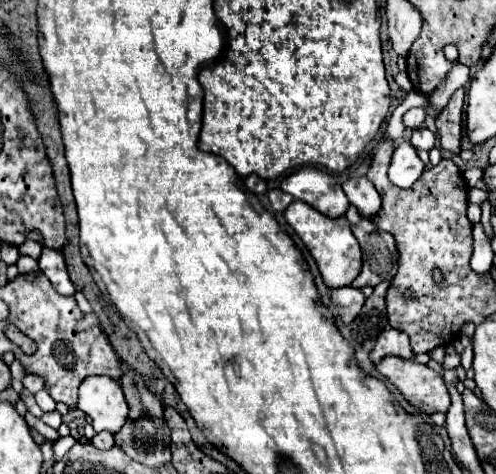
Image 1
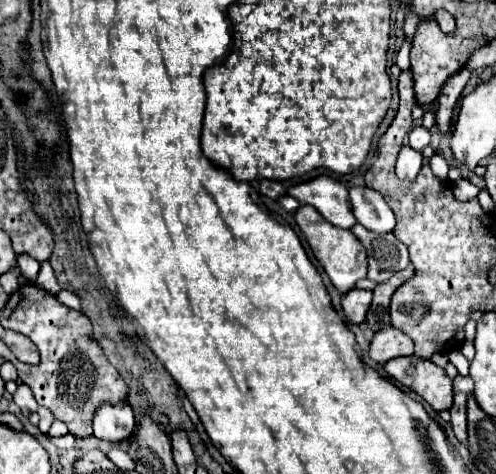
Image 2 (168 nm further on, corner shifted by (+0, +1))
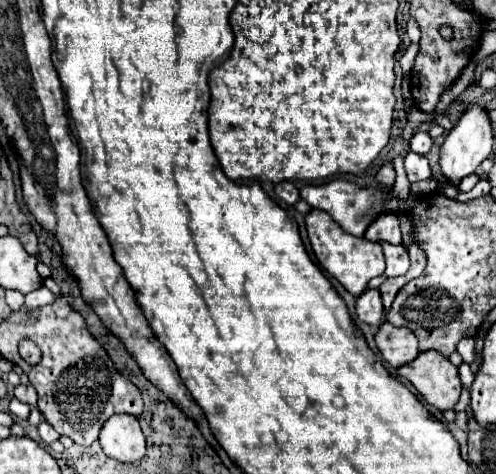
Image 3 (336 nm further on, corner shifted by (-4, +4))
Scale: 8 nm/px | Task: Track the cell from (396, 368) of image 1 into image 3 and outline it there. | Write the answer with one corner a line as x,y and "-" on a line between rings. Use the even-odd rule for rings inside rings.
423,351
397,371
425,397
429,405
437,407
439,411
453,409
457,405
463,387
457,367
437,351

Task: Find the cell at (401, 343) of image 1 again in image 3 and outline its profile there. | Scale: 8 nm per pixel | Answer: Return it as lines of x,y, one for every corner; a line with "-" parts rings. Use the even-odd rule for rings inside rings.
383,323
375,335
375,343
383,359
395,369
413,361
419,355
417,339
407,327
395,327
391,323

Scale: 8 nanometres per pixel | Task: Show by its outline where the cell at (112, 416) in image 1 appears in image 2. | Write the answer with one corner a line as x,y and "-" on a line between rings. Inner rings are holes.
105,404
95,414
93,430
95,430
97,438
113,442
113,444
127,440
131,436
131,432
135,430
131,406
129,404
117,404
117,406

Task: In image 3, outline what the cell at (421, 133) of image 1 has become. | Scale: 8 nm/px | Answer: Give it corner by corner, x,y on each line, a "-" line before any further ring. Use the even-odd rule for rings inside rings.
419,129
419,131
413,135
411,143
409,143
411,151
415,151
415,153
419,153
419,155
429,153
431,145
433,145
433,139
431,139
431,135
429,135
427,131
423,131
423,129

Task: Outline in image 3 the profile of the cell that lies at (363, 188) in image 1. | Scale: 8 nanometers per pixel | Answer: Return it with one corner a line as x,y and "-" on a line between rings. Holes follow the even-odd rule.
383,213
383,217
377,217
365,233
367,239
371,241
387,241
387,243
401,243
401,227
399,227
399,217
395,213

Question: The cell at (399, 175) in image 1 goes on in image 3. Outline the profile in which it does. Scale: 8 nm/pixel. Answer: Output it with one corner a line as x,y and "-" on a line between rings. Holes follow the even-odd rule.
409,151
405,157
405,171
407,171
407,177
411,183
431,177
431,167
429,167
427,157
413,153
413,151

